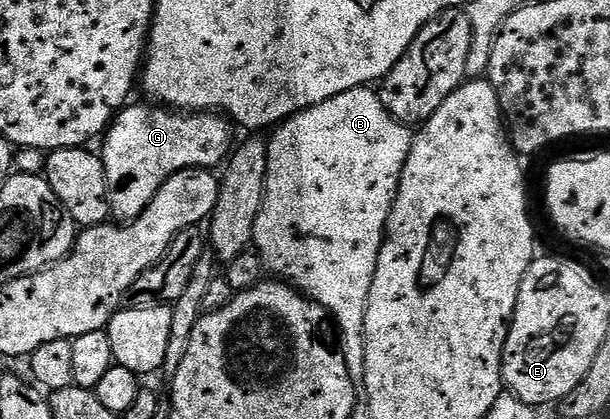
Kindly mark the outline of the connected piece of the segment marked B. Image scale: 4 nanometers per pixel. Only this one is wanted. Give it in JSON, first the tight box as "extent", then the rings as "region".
{"extent":[252,86,413,380],"region":[[[367,86],[346,89],[346,93],[338,93],[338,97],[330,97],[330,101],[322,101],[322,105],[314,105],[310,109],[298,112],[297,115],[290,116],[275,128],[273,134],[275,134],[273,139],[270,139],[268,143],[268,172],[264,186],[264,200],[262,209],[258,213],[258,221],[254,221],[254,233],[252,234],[254,250],[263,259],[265,268],[271,274],[272,271],[276,274],[273,276],[287,281],[301,295],[307,295],[308,298],[328,310],[329,316],[338,328],[338,339],[342,344],[342,354],[348,366],[348,372],[352,374],[353,380],[363,380],[364,322],[366,321],[364,310],[370,297],[370,285],[374,281],[374,269],[378,269],[378,253],[384,244],[384,231],[388,228],[388,215],[396,200],[402,169],[406,165],[412,148],[413,128],[407,123],[399,123],[388,112],[386,105],[382,105],[379,94],[371,86]]]}

